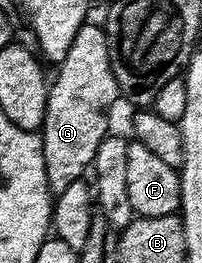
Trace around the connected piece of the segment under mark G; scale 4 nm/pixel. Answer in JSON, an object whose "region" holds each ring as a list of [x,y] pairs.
{"region":[[[84,24],[73,36],[73,44],[69,48],[69,56],[65,56],[63,62],[58,63],[55,74],[55,82],[50,83],[47,91],[47,107],[45,108],[45,120],[41,127],[43,139],[43,155],[45,156],[45,176],[52,195],[65,192],[69,184],[80,181],[83,173],[92,169],[97,148],[101,148],[101,140],[109,133],[107,127],[107,113],[115,101],[120,101],[119,85],[113,76],[111,57],[109,56],[109,44],[107,32],[102,25],[91,26]]]}

